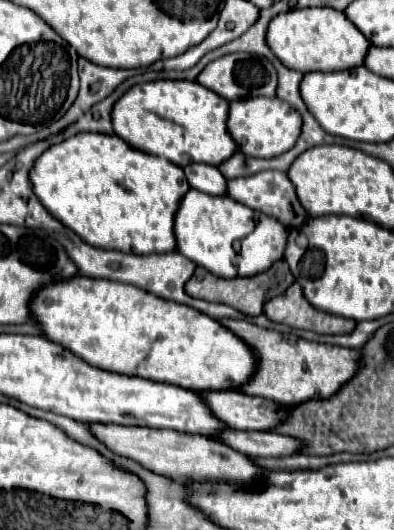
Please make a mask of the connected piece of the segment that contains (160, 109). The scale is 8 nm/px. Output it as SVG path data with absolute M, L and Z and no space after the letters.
M154 80L132 86L114 106L112 124L124 142L136 150L168 158L180 168L190 162L220 166L236 152L236 142L226 128L230 102L190 80Z

